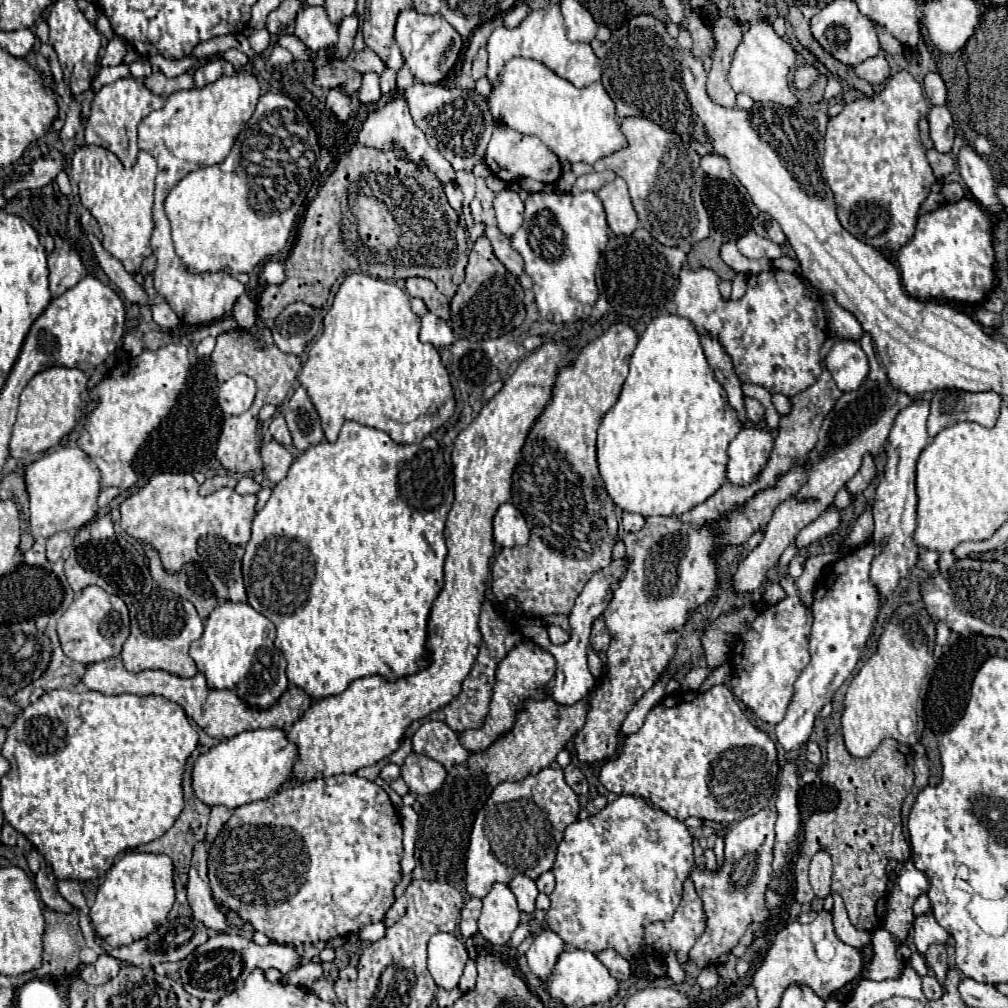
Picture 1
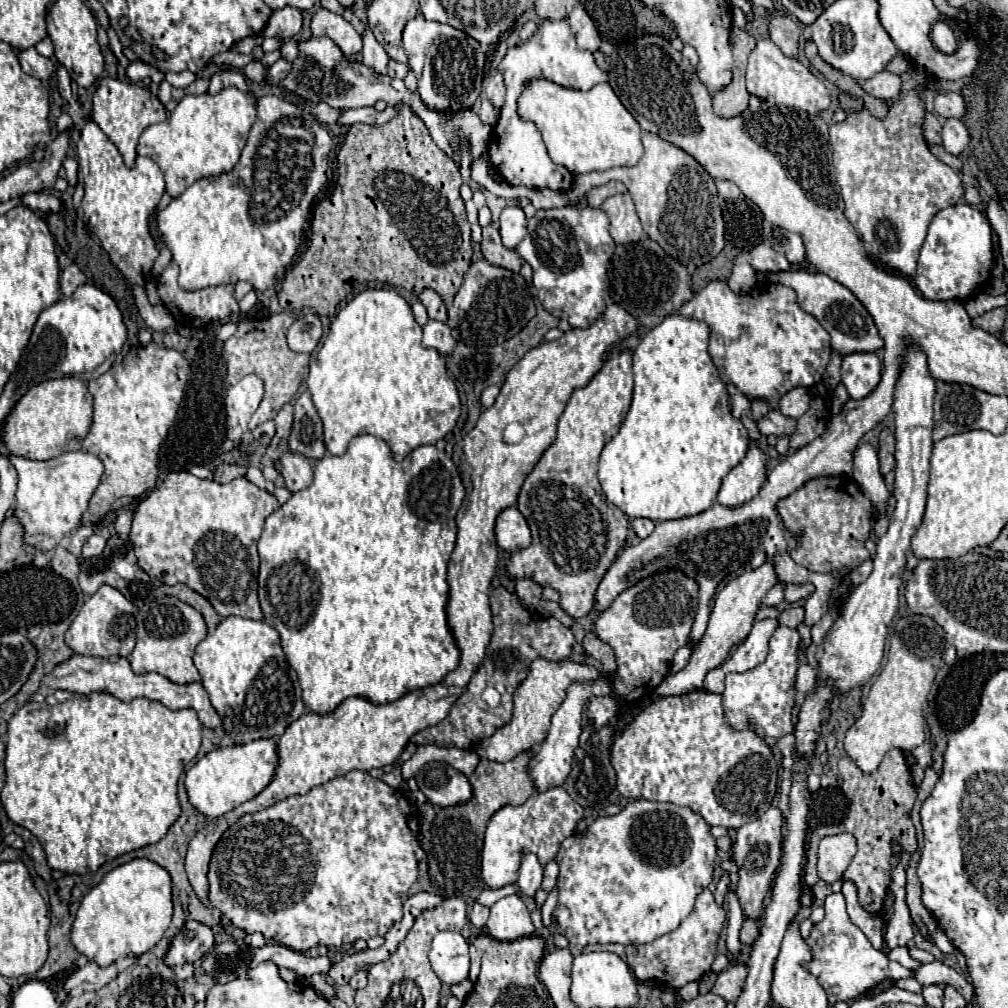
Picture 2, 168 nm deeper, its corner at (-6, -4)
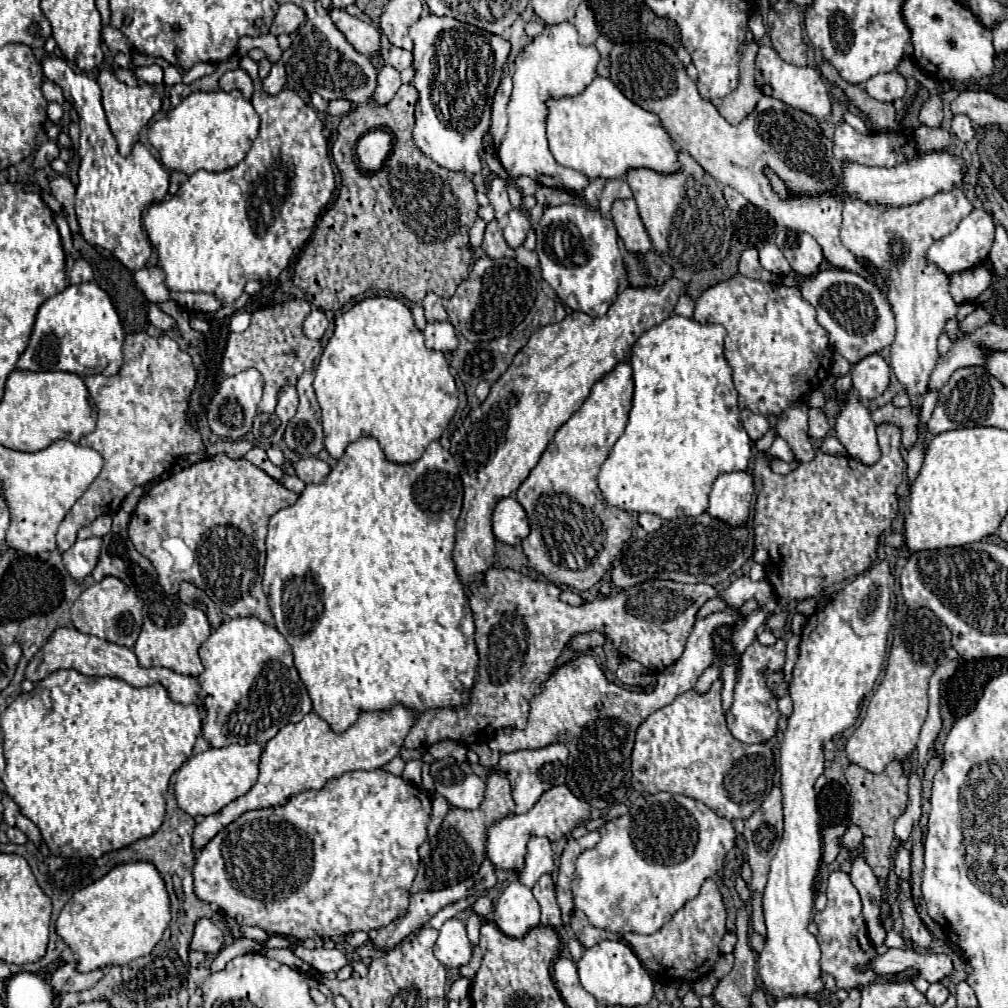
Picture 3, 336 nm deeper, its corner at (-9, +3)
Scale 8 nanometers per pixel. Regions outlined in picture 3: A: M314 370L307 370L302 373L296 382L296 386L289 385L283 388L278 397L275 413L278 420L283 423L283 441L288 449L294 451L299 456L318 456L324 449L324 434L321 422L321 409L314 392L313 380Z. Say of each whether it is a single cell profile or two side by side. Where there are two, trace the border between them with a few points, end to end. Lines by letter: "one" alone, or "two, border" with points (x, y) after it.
A: two, border (295, 386), (298, 396), (297, 409), (284, 425)

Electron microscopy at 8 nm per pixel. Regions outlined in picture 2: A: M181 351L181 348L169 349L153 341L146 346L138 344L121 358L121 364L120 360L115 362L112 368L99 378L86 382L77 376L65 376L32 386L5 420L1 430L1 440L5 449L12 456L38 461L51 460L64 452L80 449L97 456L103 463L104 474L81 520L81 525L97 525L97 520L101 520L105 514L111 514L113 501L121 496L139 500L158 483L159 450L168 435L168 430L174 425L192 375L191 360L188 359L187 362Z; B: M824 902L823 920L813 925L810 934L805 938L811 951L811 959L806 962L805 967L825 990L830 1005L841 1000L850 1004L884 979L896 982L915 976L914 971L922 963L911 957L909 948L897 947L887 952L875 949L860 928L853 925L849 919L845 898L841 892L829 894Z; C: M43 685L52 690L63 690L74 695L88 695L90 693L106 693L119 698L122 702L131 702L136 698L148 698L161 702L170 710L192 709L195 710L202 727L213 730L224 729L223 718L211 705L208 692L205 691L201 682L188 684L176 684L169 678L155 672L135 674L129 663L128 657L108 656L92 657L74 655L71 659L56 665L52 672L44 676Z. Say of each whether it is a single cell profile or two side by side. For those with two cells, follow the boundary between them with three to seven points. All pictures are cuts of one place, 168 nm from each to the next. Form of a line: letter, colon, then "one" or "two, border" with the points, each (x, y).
A: two, border (87, 382), (87, 388), (92, 398), (92, 414), (88, 430), (80, 442), (80, 448)
B: two, border (886, 952), (885, 954), (891, 960), (897, 961), (913, 971)
C: one

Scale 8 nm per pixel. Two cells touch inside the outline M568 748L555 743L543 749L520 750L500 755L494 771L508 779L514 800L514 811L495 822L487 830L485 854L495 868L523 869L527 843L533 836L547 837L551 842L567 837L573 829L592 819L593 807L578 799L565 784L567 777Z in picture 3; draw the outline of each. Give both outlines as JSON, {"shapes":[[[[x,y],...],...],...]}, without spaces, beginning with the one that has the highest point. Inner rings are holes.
{"shapes":[[[[555,743],[543,749],[520,750],[500,755],[494,771],[502,774],[510,783],[511,795],[515,804],[513,814],[527,813],[547,789],[565,784],[568,754],[568,748],[565,745]]],[[[566,784],[556,785],[547,789],[527,813],[510,814],[508,817],[492,824],[487,830],[485,854],[490,858],[495,868],[519,871],[523,869],[527,855],[527,843],[531,837],[543,836],[551,842],[558,841],[567,837],[575,827],[581,826],[583,822],[592,819],[593,814],[590,815],[590,812],[593,813],[593,811],[593,807],[573,795]]]]}

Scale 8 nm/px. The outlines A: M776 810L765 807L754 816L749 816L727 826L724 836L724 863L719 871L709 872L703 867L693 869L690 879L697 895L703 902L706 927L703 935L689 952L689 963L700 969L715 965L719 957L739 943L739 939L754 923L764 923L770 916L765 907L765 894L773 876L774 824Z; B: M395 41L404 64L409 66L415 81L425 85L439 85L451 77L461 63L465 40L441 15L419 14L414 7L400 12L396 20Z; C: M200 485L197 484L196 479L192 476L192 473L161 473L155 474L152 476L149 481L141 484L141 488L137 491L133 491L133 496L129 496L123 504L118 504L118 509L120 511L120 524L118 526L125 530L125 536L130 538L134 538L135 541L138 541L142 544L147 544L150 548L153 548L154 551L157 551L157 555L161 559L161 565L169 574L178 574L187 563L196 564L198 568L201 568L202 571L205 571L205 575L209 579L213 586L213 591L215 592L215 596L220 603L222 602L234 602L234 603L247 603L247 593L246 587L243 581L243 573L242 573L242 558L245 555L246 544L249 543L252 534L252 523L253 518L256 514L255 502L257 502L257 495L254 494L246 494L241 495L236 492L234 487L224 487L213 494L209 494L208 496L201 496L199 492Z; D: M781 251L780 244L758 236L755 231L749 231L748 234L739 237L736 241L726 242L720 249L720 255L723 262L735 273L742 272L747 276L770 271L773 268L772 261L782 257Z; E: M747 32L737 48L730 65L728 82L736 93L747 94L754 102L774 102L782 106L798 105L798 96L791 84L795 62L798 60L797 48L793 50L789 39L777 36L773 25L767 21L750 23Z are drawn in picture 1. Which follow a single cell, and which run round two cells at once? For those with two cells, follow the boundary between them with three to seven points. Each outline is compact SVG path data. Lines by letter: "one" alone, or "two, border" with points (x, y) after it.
A: one
B: one
C: one
D: two, border (736, 241), (736, 247), (745, 256), (751, 259), (768, 258), (771, 261)
E: one

